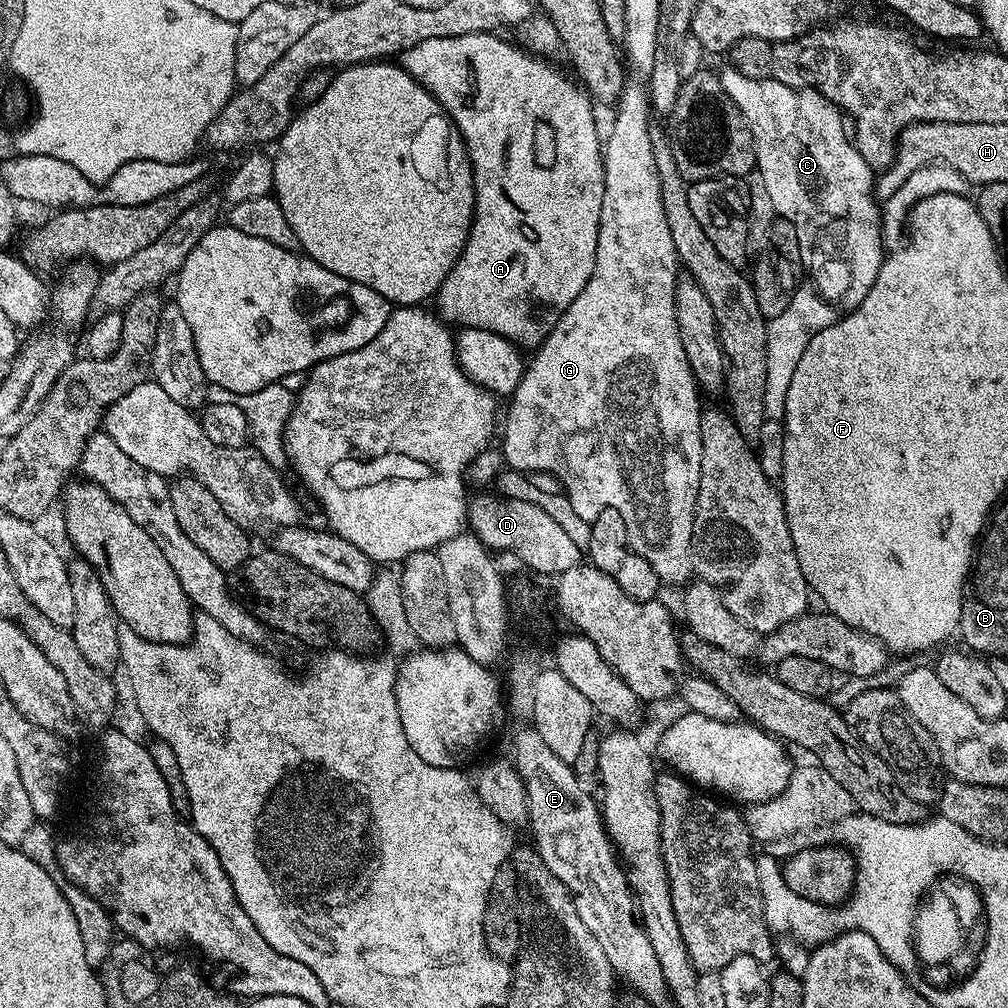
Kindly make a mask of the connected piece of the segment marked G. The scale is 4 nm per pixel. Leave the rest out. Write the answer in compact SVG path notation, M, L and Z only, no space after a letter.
M632 86L625 87L620 94L620 99L614 105L614 111L616 111L616 117L612 120L612 129L606 132L606 139L602 144L604 193L602 194L602 210L598 226L594 274L590 274L590 282L586 282L586 286L582 286L582 294L578 294L578 298L574 298L574 302L570 302L570 306L564 311L562 318L558 318L556 325L548 331L548 336L544 339L543 344L531 353L532 358L530 356L527 361L524 376L507 401L509 402L508 417L505 420L503 417L502 420L502 432L504 428L502 451L505 465L509 469L516 469L527 474L549 472L550 475L557 476L561 484L559 487L568 496L571 505L574 506L575 513L580 518L591 522L594 518L598 518L598 514L602 514L604 508L618 510L618 514L626 526L628 545L632 547L632 551L638 553L646 562L650 562L654 574L665 585L680 583L683 585L693 575L690 542L694 530L698 482L702 470L701 393L698 391L694 374L690 370L690 362L686 362L686 350L682 350L682 338L678 334L678 318L674 318L674 290L678 275L678 261L674 238L670 238L670 226L666 226L666 210L662 208L660 179L658 178L658 170L654 166L654 154L648 133L650 99L647 91L641 90L639 92Z

